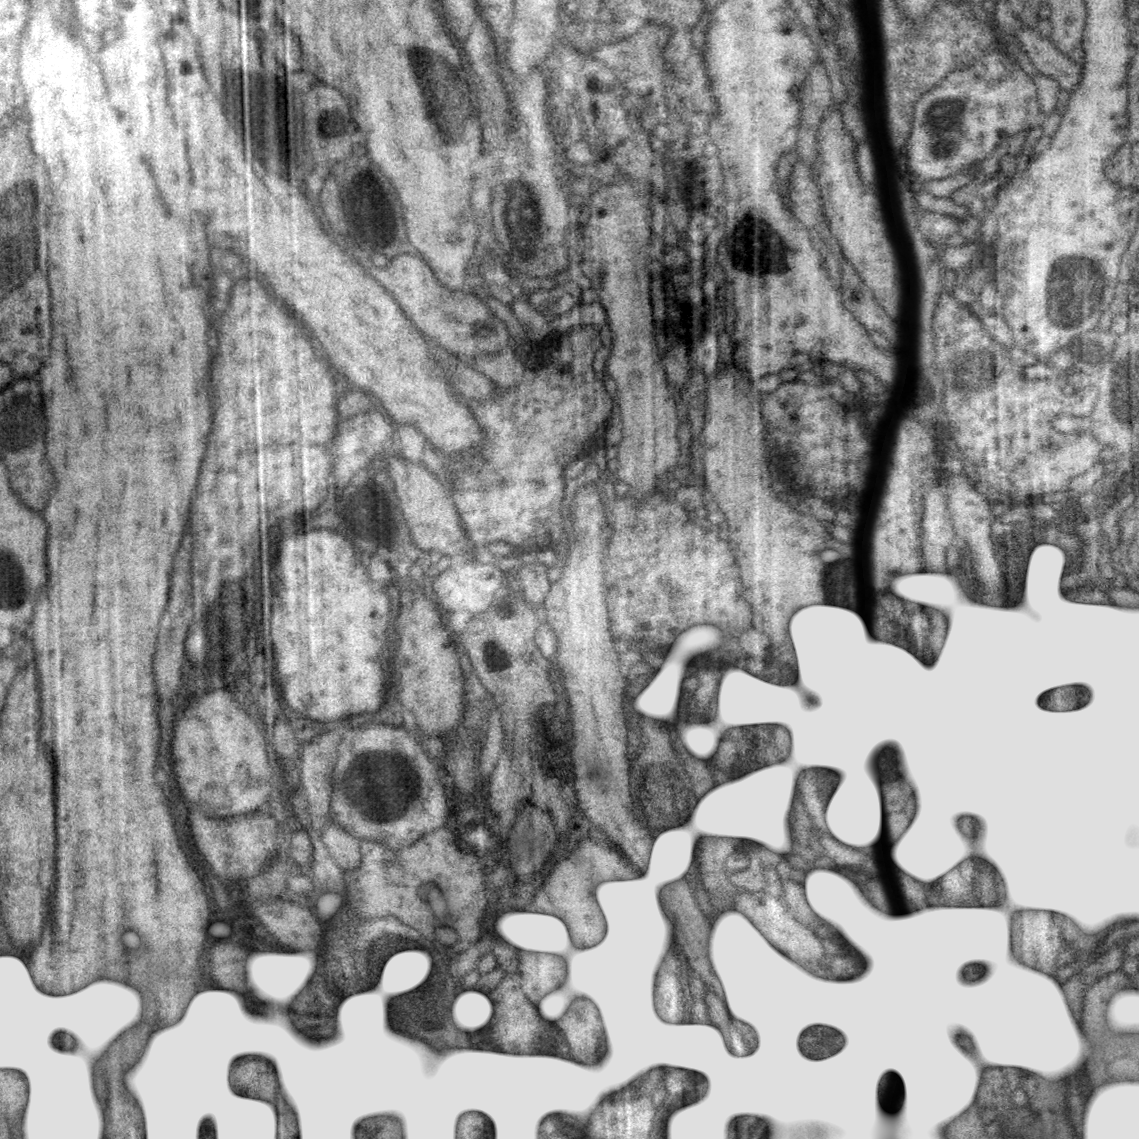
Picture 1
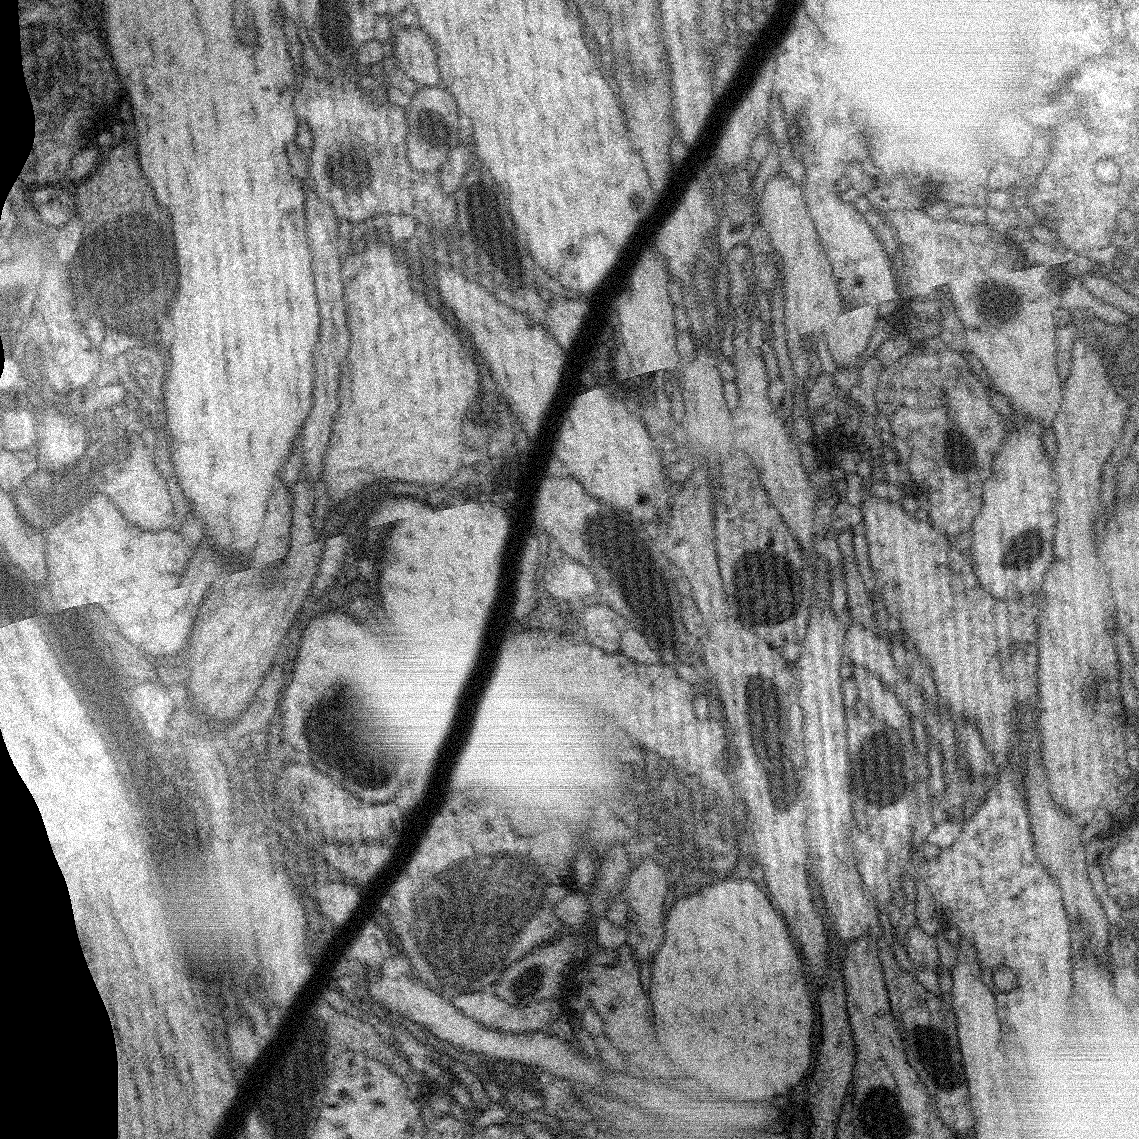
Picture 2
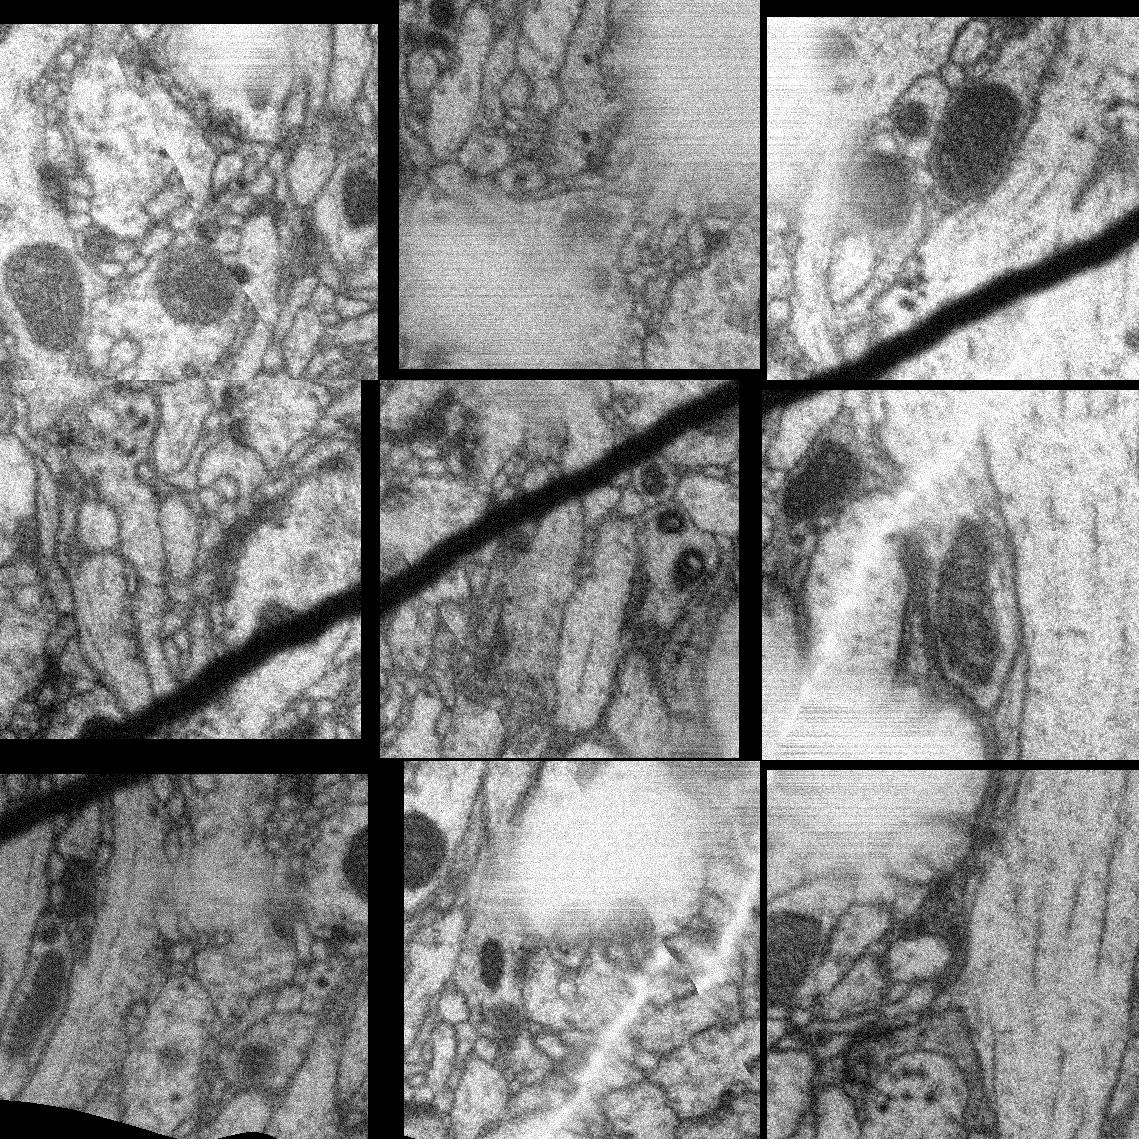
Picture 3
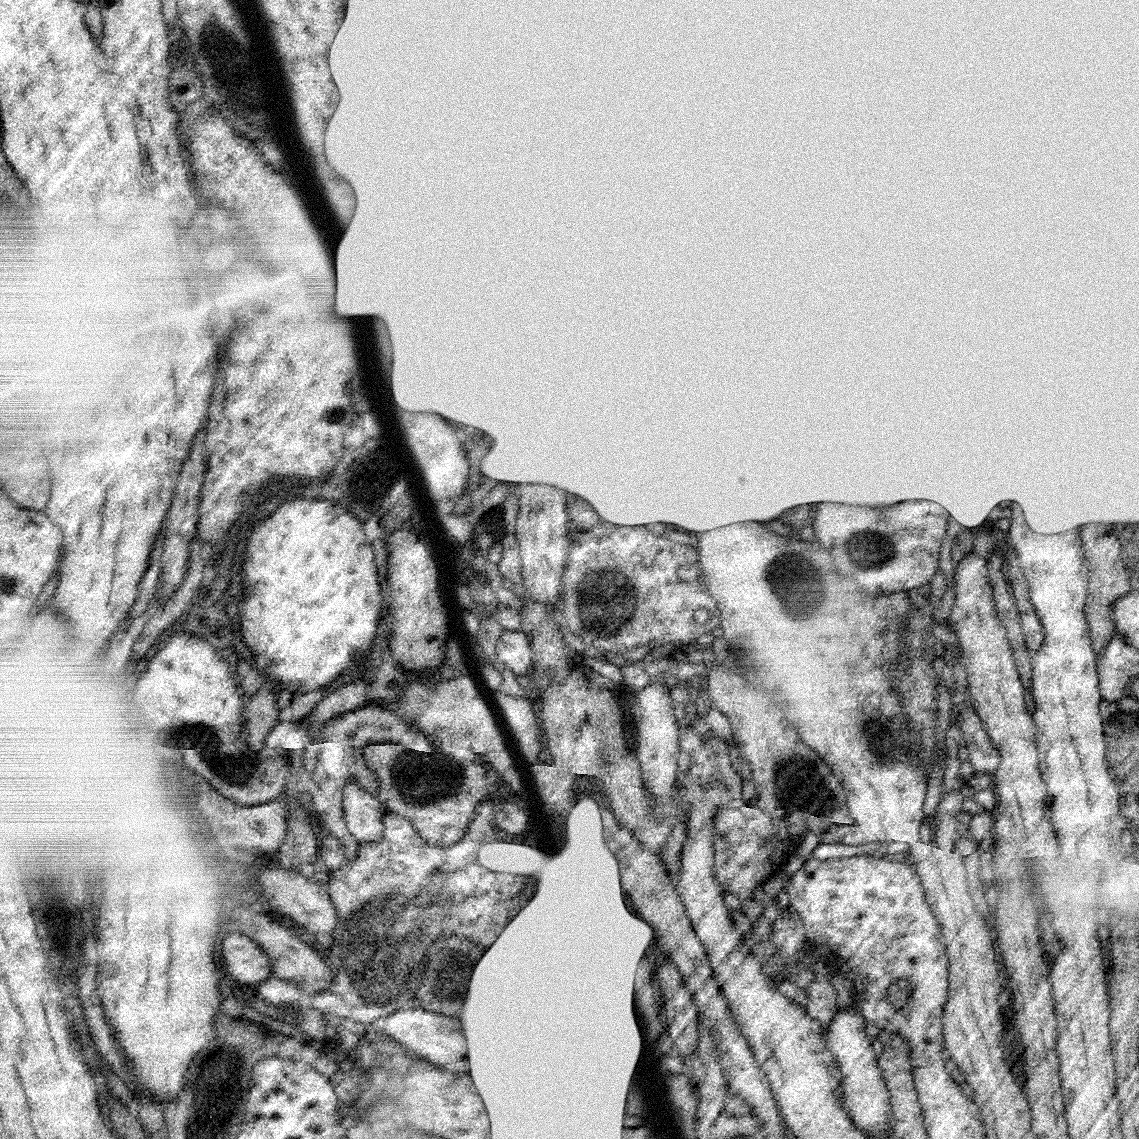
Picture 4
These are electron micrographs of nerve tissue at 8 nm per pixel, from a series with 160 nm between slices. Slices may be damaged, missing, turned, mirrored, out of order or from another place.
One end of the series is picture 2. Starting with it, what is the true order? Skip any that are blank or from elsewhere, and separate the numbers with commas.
2, 4, 1, 3

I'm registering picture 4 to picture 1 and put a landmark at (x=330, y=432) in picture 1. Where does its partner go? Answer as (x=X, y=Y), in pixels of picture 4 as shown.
(x=344, y=413)

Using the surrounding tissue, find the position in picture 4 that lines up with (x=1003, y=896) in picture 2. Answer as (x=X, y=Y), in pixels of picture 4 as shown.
(x=882, y=908)

